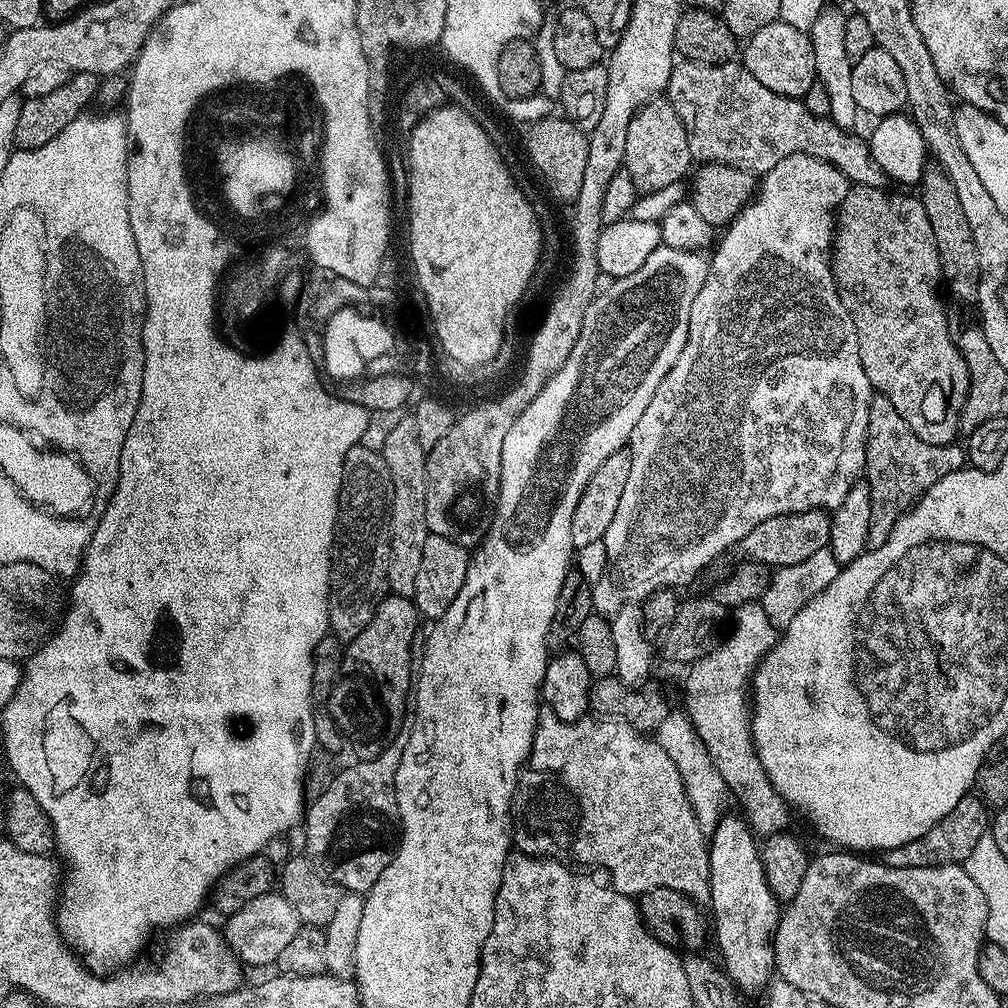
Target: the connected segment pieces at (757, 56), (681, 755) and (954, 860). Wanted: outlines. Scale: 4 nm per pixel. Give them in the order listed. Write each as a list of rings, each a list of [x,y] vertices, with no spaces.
[[[781,19],[770,22],[770,26],[762,26],[762,30],[743,41],[742,63],[754,78],[758,78],[758,82],[762,82],[762,86],[774,90],[774,94],[803,98],[817,80],[811,35]]]
[[[678,708],[671,709],[656,729],[654,738],[677,767],[687,800],[698,817],[701,827],[715,827],[723,817],[726,800],[729,801],[730,798],[729,790],[686,712]]]
[[[969,794],[964,796],[922,838],[918,838],[909,844],[903,844],[901,848],[889,848],[883,853],[882,863],[891,868],[925,868],[926,866],[942,866],[943,864],[963,865],[970,858],[974,846],[978,846],[978,838],[982,838],[990,828],[990,808],[980,799],[979,795]]]

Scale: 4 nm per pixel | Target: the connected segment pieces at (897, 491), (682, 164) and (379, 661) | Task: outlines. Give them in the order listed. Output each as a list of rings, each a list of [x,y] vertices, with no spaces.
[[[873,395],[868,407],[868,437],[864,443],[864,472],[870,488],[869,533],[866,534],[865,549],[878,550],[890,530],[894,530],[901,516],[924,495],[934,482],[946,478],[946,474],[965,467],[966,452],[959,443],[931,444],[922,442],[910,426],[894,410],[888,396]]]
[[[657,98],[649,104],[643,104],[630,122],[630,131],[626,133],[623,167],[623,171],[628,172],[630,178],[634,178],[637,193],[662,190],[662,186],[681,183],[689,175],[693,164],[682,118],[678,118],[672,103],[666,98]]]
[[[391,594],[385,596],[384,600],[380,603],[379,606],[374,610],[374,618],[370,618],[370,622],[366,626],[366,630],[362,630],[362,634],[358,634],[358,638],[354,638],[353,640],[347,641],[346,647],[349,650],[350,658],[354,662],[368,662],[370,666],[372,666],[372,670],[376,672],[376,676],[378,676],[378,680],[380,680],[381,691],[384,692],[385,700],[387,701],[389,712],[392,713],[392,724],[395,725],[397,723],[405,723],[406,722],[406,714],[404,711],[409,711],[410,708],[410,693],[414,688],[414,656],[412,660],[412,643],[416,640],[416,620],[418,621],[418,613],[416,611],[415,603],[407,596],[393,596]]]

